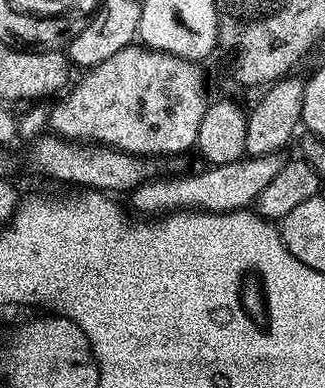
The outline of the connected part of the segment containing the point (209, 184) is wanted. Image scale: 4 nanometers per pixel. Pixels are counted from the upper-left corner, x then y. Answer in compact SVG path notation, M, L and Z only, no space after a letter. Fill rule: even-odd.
M282 154L252 155L233 161L208 166L208 171L196 175L179 175L176 179L156 177L140 183L130 192L131 203L143 217L162 217L173 211L194 209L197 211L241 211L250 208L259 194L277 177L285 159Z

